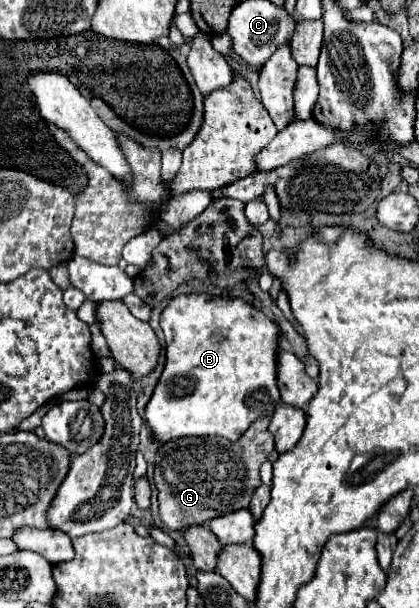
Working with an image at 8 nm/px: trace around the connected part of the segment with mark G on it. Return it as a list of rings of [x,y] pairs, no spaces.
[[[268,417],[254,421],[236,443],[210,437],[208,445],[208,437],[182,437],[160,445],[154,483],[158,489],[160,519],[170,531],[182,531],[186,525],[206,525],[214,517],[248,507],[254,489],[260,485],[260,467],[274,451],[268,423]]]

